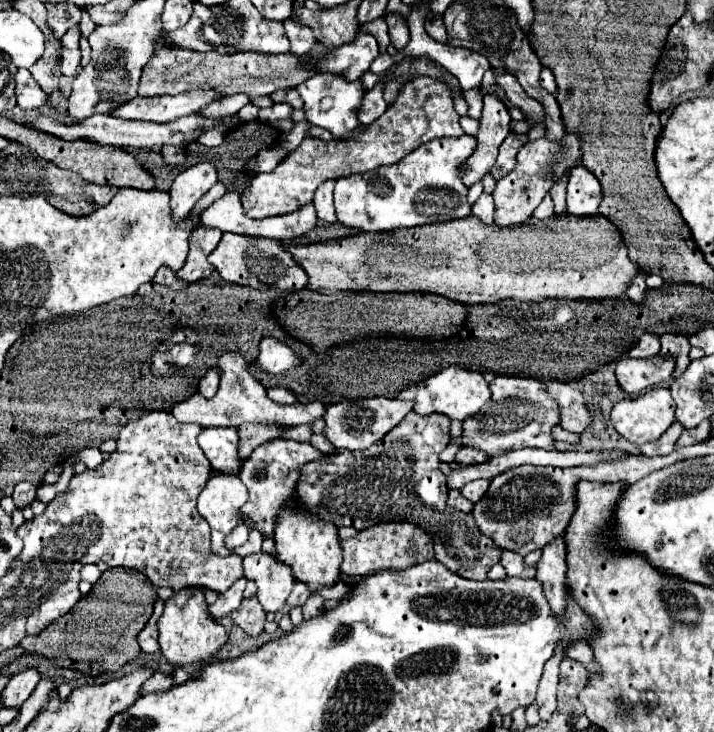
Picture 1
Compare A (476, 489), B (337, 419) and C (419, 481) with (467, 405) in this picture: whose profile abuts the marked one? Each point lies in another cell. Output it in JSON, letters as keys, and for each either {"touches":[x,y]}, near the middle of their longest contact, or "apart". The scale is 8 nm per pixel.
{"A":"apart","B":{"touches":[407,400]},"C":{"touches":[432,413]}}

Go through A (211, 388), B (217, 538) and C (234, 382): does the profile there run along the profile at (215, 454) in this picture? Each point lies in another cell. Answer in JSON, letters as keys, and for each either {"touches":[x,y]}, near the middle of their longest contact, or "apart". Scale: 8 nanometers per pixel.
{"A":"apart","B":{"touches":[225,473]},"C":{"touches":[220,427]}}

